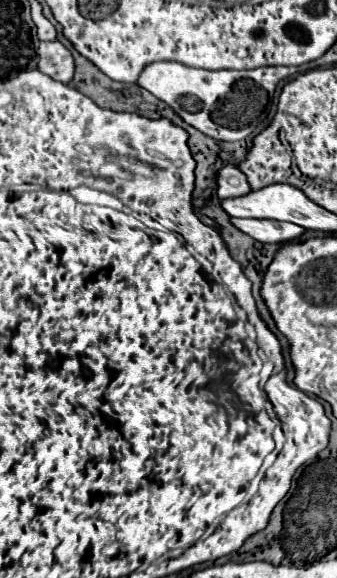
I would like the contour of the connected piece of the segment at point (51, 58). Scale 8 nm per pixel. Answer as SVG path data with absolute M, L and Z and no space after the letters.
M60 41L40 43L36 55L38 55L38 71L42 71L44 75L48 75L60 83L72 81L74 59L72 59L70 51Z

